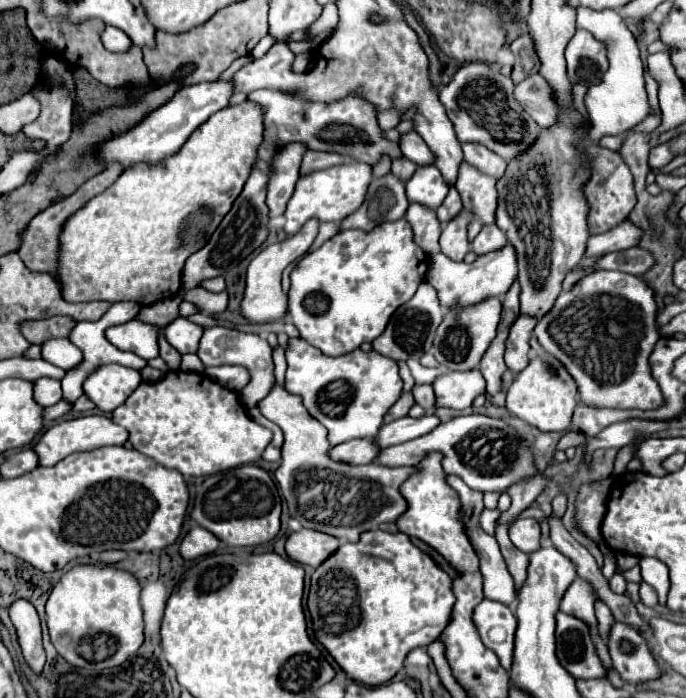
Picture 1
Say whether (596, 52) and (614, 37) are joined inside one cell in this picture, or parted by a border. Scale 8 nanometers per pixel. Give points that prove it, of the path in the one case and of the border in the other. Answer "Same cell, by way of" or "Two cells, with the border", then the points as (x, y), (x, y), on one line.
Two cells, with the border (577, 27), (589, 30), (597, 39), (604, 41), (609, 49), (609, 53), (607, 53), (609, 66), (601, 82), (596, 83)

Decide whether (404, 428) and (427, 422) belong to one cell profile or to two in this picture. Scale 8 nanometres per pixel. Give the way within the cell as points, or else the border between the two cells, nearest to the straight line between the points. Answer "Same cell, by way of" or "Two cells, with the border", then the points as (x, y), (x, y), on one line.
Same cell, by way of (405, 429)

